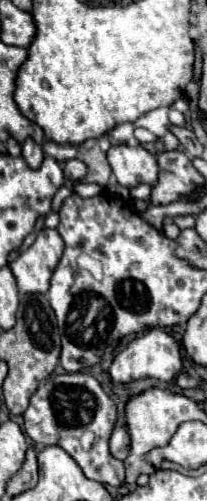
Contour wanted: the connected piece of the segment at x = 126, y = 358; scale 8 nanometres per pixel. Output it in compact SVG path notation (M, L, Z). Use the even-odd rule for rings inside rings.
M149 329L141 337L135 337L115 359L109 369L111 379L115 383L131 383L143 377L159 379L159 381L173 381L181 373L181 353L177 341L163 329Z

